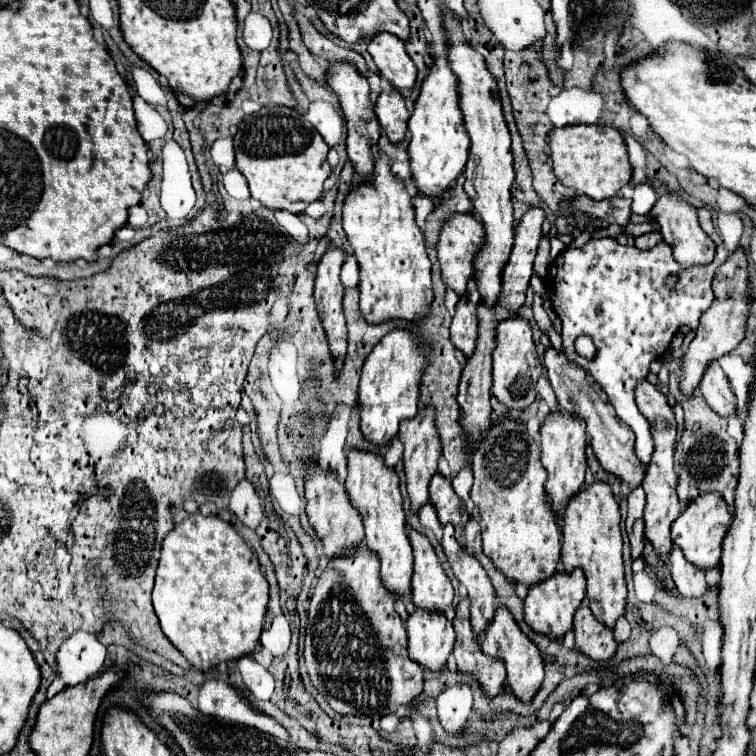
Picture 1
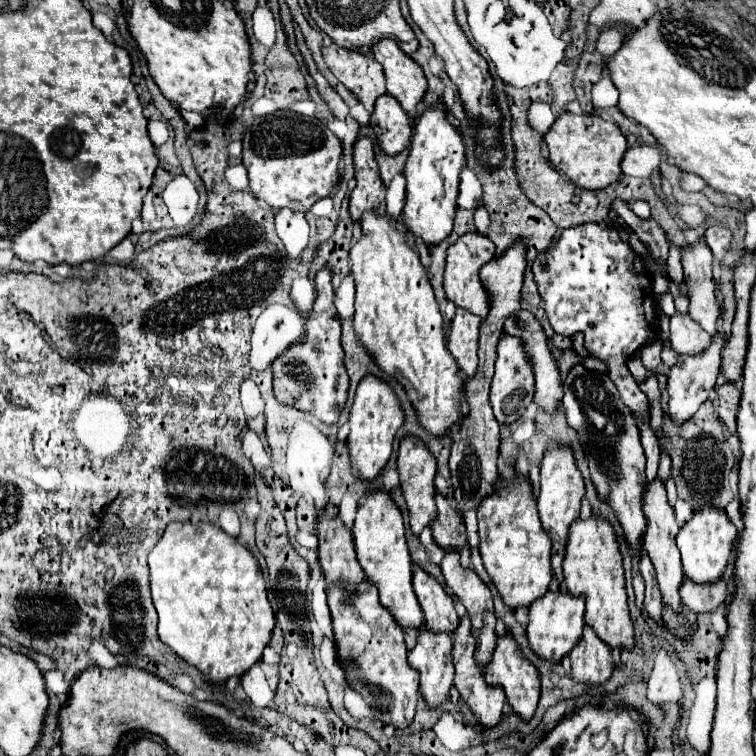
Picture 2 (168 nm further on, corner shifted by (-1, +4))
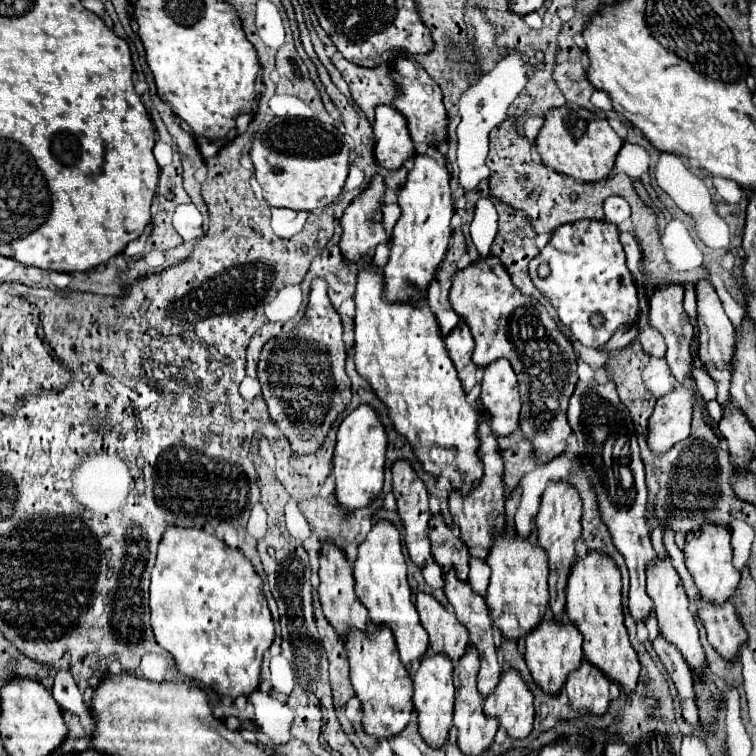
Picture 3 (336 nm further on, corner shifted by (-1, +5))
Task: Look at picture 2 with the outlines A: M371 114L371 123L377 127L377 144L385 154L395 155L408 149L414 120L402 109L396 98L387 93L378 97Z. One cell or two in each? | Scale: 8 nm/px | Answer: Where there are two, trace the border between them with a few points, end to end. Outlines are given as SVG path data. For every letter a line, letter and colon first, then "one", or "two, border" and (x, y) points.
A: one

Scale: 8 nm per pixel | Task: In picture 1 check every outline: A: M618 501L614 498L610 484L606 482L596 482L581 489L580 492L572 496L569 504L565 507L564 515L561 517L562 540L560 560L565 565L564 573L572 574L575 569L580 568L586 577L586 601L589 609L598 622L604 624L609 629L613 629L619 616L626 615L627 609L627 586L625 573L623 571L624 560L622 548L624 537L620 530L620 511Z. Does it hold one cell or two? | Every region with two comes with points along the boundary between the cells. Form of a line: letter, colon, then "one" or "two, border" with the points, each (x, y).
A: one

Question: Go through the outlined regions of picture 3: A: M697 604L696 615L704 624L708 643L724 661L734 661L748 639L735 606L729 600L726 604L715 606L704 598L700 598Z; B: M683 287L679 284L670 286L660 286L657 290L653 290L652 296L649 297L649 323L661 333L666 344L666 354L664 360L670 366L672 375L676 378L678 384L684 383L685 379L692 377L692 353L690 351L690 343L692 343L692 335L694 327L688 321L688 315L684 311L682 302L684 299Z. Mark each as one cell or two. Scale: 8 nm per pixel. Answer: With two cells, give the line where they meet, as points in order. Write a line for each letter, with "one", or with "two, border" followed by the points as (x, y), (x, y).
A: one
B: one

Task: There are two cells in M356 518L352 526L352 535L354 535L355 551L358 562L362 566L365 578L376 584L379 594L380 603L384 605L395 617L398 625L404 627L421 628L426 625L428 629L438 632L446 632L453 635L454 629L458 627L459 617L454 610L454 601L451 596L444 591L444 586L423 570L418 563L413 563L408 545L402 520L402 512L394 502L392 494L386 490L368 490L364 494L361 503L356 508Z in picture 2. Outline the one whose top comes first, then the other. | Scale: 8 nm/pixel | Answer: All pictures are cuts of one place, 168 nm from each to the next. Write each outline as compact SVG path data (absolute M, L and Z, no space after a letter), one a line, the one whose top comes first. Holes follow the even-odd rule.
M368 490L356 508L352 526L355 551L365 578L376 584L380 603L395 617L398 625L421 628L425 625L424 611L413 589L413 561L408 549L402 512L386 490Z
M413 563L412 572L413 589L424 611L425 625L430 630L453 635L459 624L453 599L444 591L444 586L418 563Z

